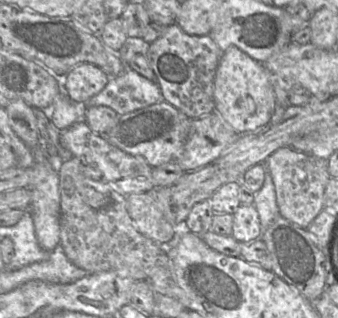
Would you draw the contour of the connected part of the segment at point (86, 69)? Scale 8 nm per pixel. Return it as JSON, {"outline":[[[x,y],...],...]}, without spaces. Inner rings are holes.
{"outline":[[[80,63],[62,78],[64,94],[73,102],[86,102],[106,86],[109,76],[91,63]]]}

